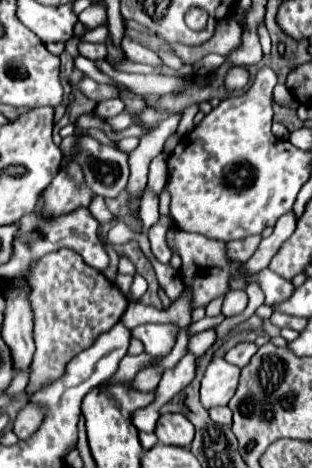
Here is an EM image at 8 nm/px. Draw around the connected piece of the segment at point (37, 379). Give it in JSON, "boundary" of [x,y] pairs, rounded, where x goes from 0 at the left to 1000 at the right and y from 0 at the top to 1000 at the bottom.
{"boundary":[[[186,532],[179,541],[141,545],[109,575],[90,626],[109,660],[115,754],[96,818],[83,827],[90,844],[96,835],[115,835],[154,814],[192,806],[212,776],[256,750],[282,746],[314,716],[359,703],[410,656],[410,639],[391,622],[321,579],[276,566],[269,553],[231,532]]]}

